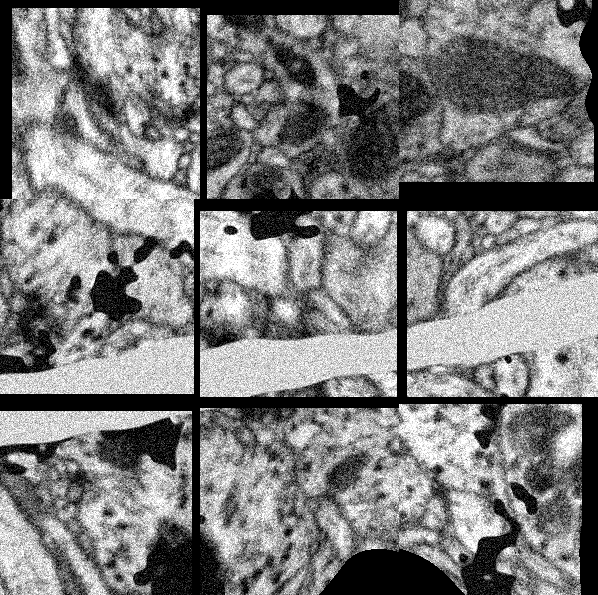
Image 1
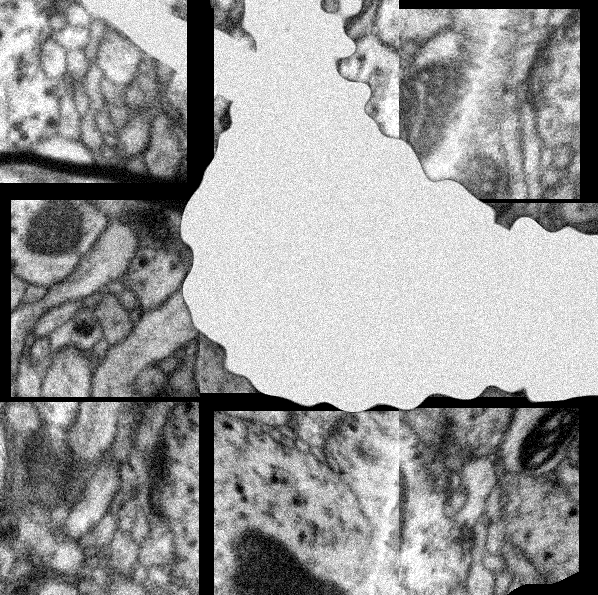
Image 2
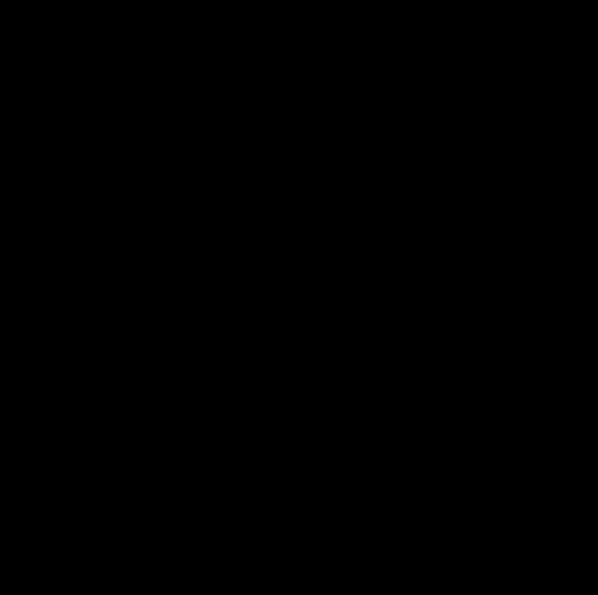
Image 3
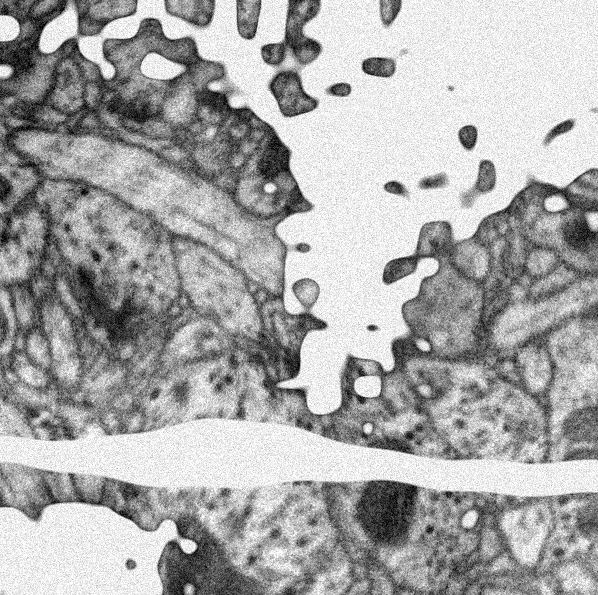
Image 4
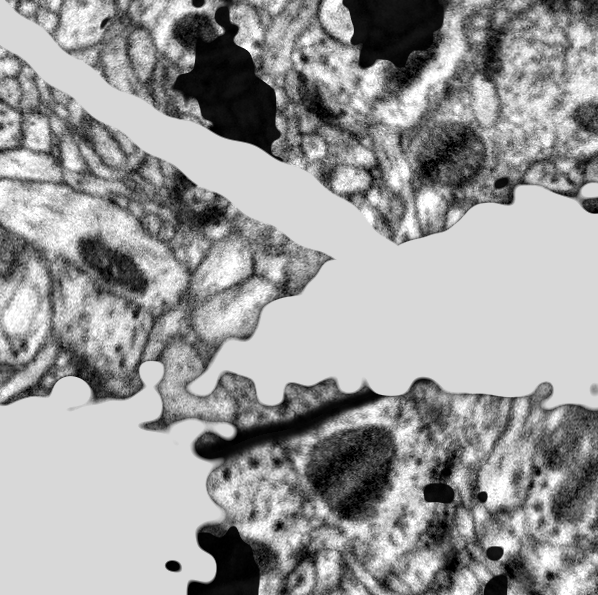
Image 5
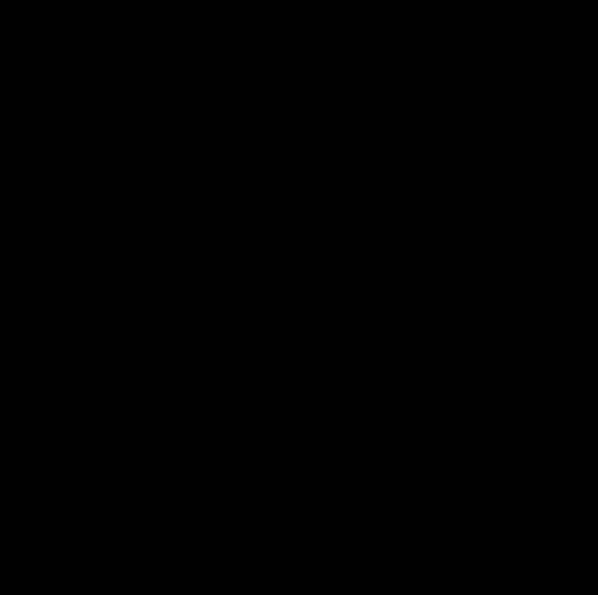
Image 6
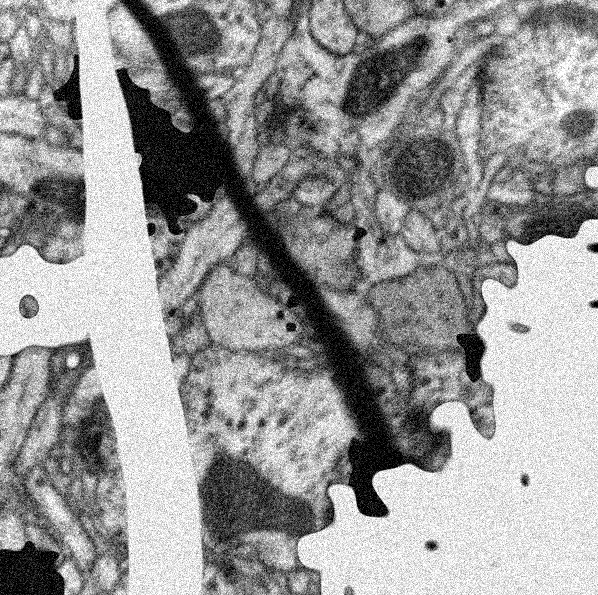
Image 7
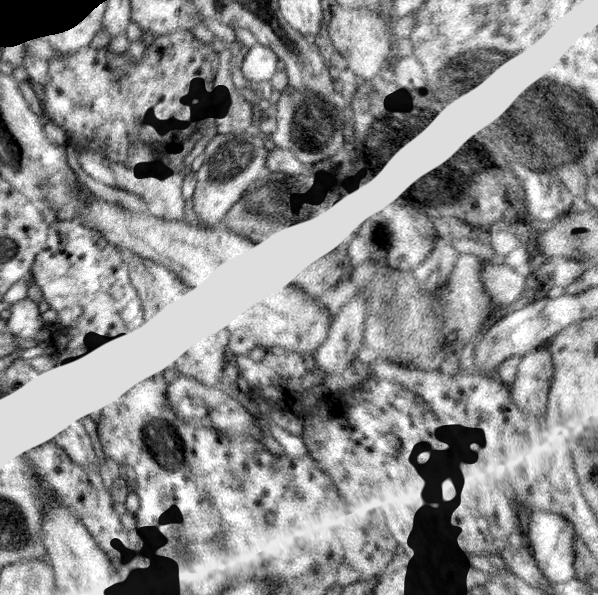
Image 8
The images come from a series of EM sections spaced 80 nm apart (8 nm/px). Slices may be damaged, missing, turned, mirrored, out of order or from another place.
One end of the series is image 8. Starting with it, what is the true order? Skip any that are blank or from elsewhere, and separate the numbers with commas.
8, 1, 4, 5, 7, 2

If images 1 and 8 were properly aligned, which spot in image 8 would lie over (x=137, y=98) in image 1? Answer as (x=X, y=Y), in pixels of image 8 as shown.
(x=136, y=133)

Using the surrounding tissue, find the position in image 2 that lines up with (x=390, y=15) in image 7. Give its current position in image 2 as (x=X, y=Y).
(x=433, y=26)

